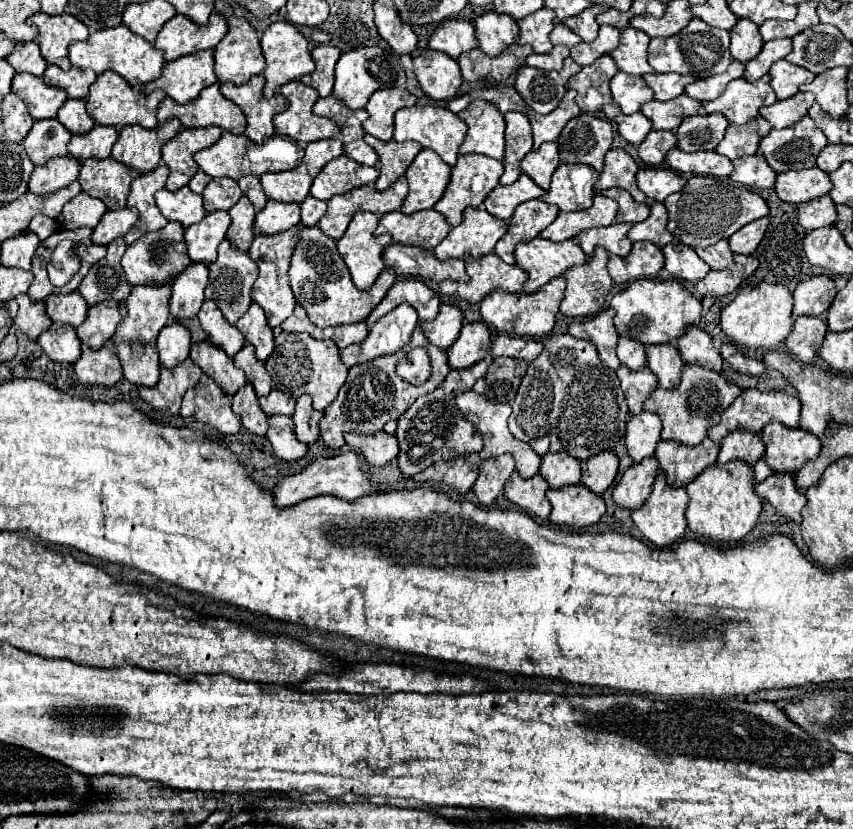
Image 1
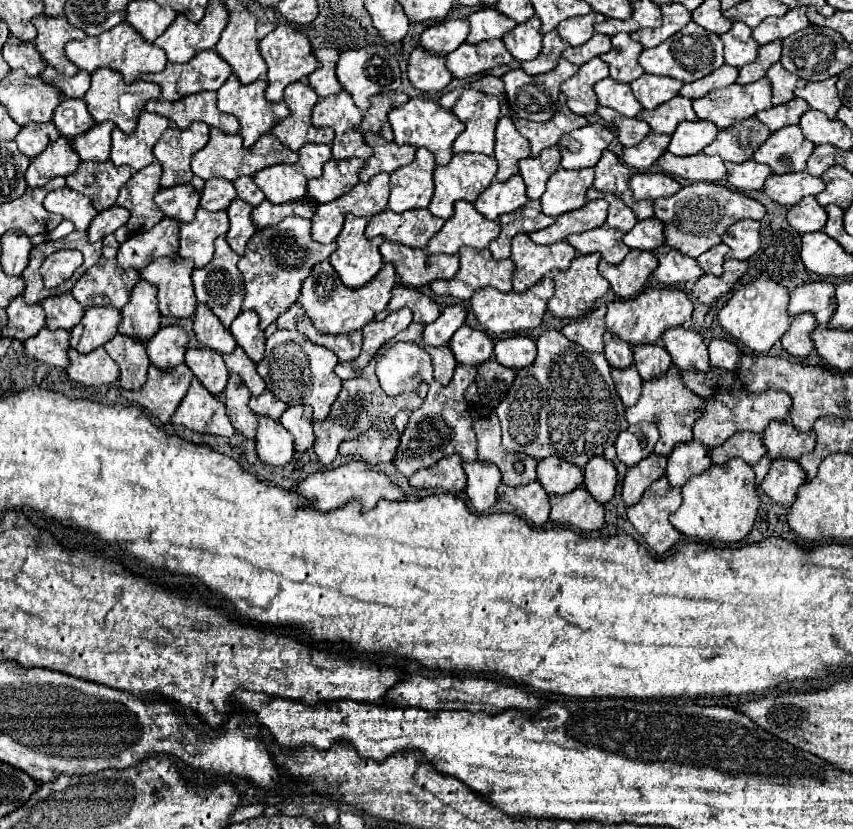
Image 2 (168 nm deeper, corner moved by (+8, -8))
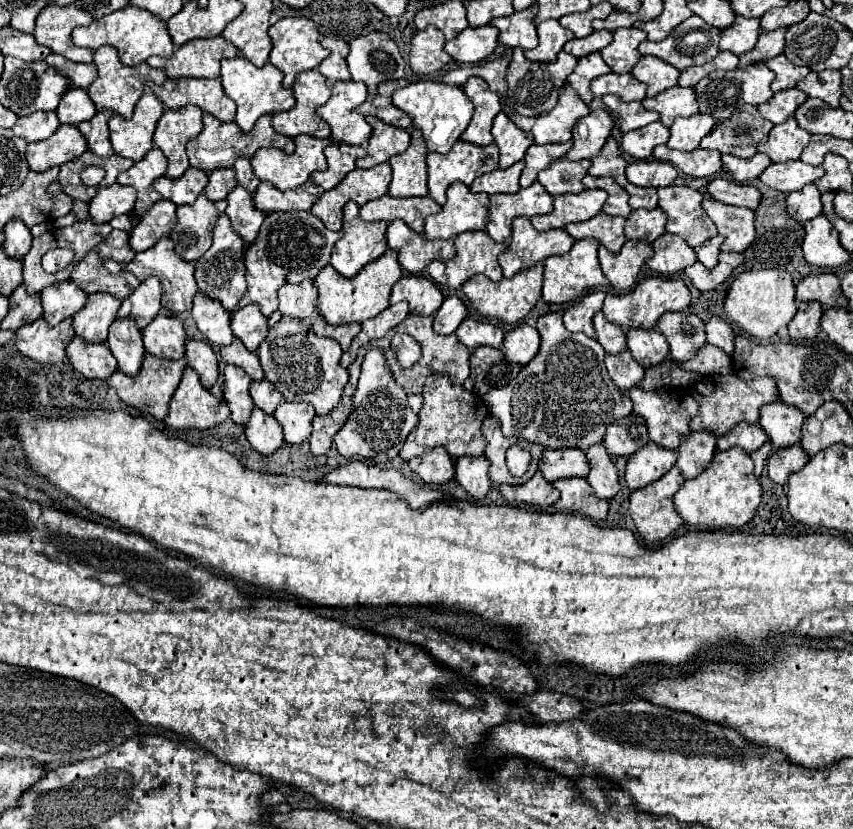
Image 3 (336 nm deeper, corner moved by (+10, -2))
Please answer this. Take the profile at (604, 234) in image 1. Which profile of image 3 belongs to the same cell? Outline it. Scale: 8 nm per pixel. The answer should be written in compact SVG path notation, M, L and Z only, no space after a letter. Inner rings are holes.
M599 212L597 216L585 220L585 222L573 222L567 224L565 230L575 238L575 240L583 240L583 238L595 238L599 240L605 248L609 248L611 252L619 252L621 246L625 244L625 234L623 234L623 224L625 218L619 216L609 216L605 212Z

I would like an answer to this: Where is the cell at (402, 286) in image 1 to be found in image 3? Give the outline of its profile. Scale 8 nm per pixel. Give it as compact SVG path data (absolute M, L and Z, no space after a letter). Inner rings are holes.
M403 276L391 292L391 304L409 302L413 314L435 314L443 304L443 294L437 284L423 276Z

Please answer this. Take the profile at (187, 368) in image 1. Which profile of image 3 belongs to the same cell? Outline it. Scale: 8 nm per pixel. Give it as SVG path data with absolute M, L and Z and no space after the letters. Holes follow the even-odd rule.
M145 354L145 360L143 360L143 366L139 370L137 376L127 376L123 372L115 372L107 378L107 384L111 388L115 388L117 396L127 404L127 406L133 406L141 412L147 412L151 416L155 416L157 420L163 420L167 416L167 408L169 408L169 400L173 396L173 392L177 390L179 386L179 380L181 380L181 374L183 374L183 368L185 368L185 358L181 360L163 360L163 358L155 358L151 354Z

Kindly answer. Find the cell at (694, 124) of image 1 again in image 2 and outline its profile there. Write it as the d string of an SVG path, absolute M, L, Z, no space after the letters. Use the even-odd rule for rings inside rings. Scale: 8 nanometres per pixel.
M707 120L681 122L671 136L669 152L675 156L693 156L699 154L707 144L711 144L717 136L719 128Z

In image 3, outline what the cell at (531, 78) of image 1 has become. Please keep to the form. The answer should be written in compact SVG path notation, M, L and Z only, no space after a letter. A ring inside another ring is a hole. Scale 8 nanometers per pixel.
M515 48L513 50L511 66L507 70L509 102L523 116L539 116L539 114L549 112L557 104L559 88L565 84L565 80L573 72L575 64L577 64L577 58L571 56L571 54L567 54L567 52L559 52L559 58L555 62L543 64L543 62L531 62L531 60L527 60L523 56L523 50L521 48Z

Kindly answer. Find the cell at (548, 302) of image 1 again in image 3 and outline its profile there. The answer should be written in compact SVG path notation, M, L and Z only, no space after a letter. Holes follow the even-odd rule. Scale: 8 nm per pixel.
M543 262L531 266L531 270L527 272L517 272L513 278L501 278L499 282L493 282L483 274L473 276L461 286L461 292L483 316L513 324L523 316L527 316L529 310L535 306L535 302L541 298L541 286L543 286Z

